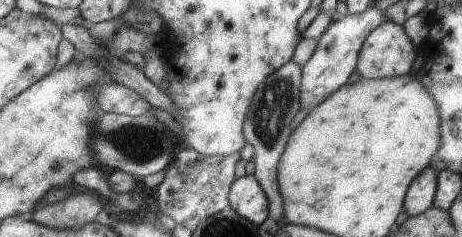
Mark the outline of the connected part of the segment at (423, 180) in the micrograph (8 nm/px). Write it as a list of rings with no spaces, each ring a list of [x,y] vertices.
[[[429,166],[409,187],[404,210],[409,217],[419,216],[434,206],[438,191],[437,169]]]

